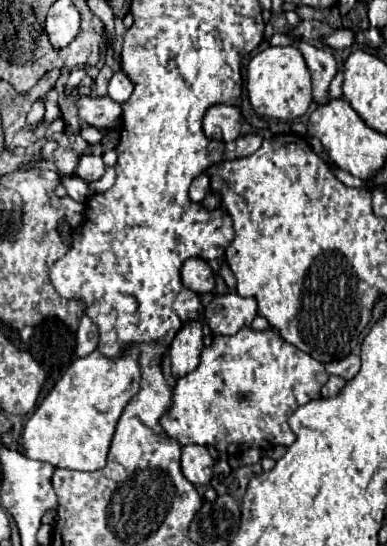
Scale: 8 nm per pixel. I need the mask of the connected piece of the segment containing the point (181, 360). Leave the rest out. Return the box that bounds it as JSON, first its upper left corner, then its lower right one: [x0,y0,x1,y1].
[170,322,204,378]

